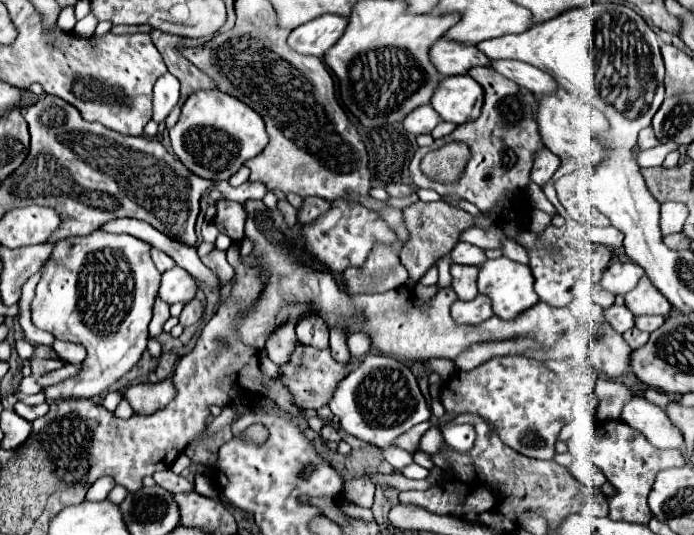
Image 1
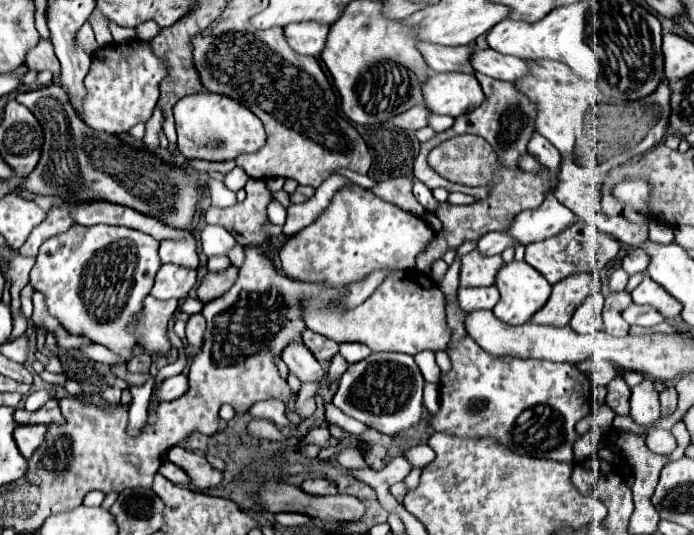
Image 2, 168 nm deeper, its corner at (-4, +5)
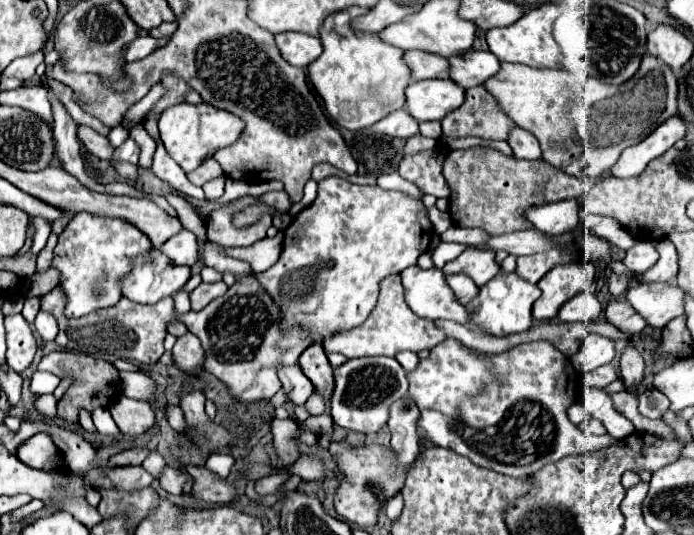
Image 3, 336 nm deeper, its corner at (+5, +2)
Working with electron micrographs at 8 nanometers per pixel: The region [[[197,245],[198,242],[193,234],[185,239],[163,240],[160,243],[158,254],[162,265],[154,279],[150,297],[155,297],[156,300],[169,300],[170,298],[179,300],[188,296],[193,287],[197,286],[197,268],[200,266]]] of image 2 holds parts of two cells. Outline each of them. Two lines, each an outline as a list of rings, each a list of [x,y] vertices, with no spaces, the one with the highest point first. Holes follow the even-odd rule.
[[[194,235],[181,240],[163,240],[158,248],[161,263],[197,269],[200,265],[198,242]]]
[[[162,263],[150,290],[150,297],[156,300],[177,300],[186,298],[197,286],[197,269],[185,268],[176,264]]]

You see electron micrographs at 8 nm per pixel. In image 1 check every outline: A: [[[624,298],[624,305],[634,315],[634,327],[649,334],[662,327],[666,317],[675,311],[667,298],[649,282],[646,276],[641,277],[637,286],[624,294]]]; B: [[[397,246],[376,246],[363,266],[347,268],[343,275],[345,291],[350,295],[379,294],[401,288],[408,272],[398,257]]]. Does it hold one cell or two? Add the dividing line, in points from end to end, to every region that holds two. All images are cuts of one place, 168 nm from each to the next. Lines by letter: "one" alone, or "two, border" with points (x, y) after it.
A: two, border (634, 316), (656, 314), (665, 317)
B: one

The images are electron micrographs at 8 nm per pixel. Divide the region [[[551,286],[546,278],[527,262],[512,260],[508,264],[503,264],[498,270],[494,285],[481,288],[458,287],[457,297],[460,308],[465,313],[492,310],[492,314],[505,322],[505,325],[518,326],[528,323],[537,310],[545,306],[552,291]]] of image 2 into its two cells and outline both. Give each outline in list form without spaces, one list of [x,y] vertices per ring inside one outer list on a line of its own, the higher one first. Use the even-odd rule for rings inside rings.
[[[517,260],[501,266],[496,274],[494,285],[499,289],[500,298],[492,309],[492,314],[505,322],[505,325],[511,326],[528,323],[537,310],[545,306],[552,291],[552,285],[540,272],[529,266],[527,262]]]
[[[495,285],[481,288],[461,288],[457,289],[460,308],[465,313],[476,310],[492,310],[499,301],[499,289]]]

